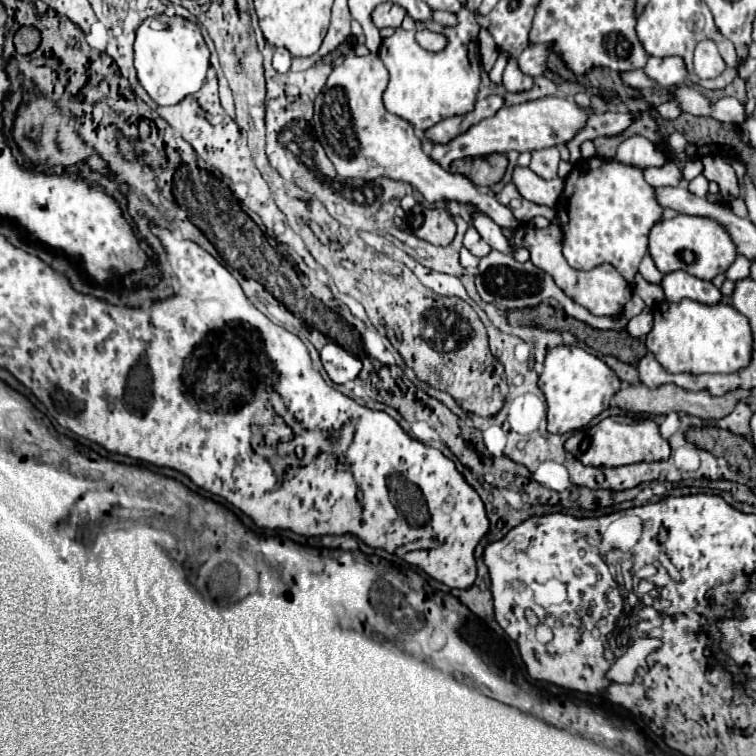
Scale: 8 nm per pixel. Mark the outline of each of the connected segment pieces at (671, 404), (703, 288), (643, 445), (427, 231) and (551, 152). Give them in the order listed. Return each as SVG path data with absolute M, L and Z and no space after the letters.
M643 383L639 385L623 385L615 395L613 401L619 409L625 411L635 411L635 413L653 413L653 415L667 415L669 411L677 411L677 413L687 413L687 415L695 415L701 419L721 419L725 415L729 415L729 411L733 411L733 407L739 403L741 397L749 397L747 389L735 389L729 391L721 397L713 397L709 395L709 391L685 391L677 385L665 385L665 387L657 387L657 389L649 389Z
M687 271L667 273L661 281L661 287L663 287L665 297L675 303L687 297L687 299L693 299L705 305L715 305L721 299L721 291L711 281L697 279L689 275Z
M613 417L603 419L601 423L589 427L583 431L583 439L577 447L575 457L593 467L619 467L619 465L629 465L629 463L639 463L639 461L665 461L669 459L671 447L669 443L659 435L659 427L653 419L639 419L637 425L629 423L619 423Z
M423 209L423 223L413 233L433 245L449 245L455 237L455 221L447 209Z
M545 147L541 151L531 153L531 165L529 169L537 173L541 179L555 179L557 177L557 165L559 165L559 149L557 147Z

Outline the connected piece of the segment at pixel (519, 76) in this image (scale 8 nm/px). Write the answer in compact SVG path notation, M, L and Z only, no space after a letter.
M509 59L509 65L503 73L503 87L509 93L521 93L521 91L529 91L533 87L533 79L529 75L523 75L515 63L515 59Z

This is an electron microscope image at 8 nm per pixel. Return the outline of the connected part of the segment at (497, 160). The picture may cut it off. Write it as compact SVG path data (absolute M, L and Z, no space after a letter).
M497 153L489 155L487 159L459 159L451 163L451 173L459 173L467 177L473 185L491 187L499 183L507 169L507 157Z

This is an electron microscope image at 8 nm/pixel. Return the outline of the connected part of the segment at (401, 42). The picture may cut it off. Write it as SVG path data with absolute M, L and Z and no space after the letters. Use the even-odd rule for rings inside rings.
M461 9L457 13L457 27L449 29L433 23L419 23L413 31L405 31L401 27L387 39L383 39L379 47L379 57L389 69L389 85L383 93L385 107L393 113L409 121L415 129L429 129L441 119L451 115L463 115L473 109L477 91L479 91L479 51L477 51L477 33L479 25L475 21L475 13L469 9ZM429 29L433 33L443 33L447 37L447 47L439 53L423 49L415 35L417 31Z

